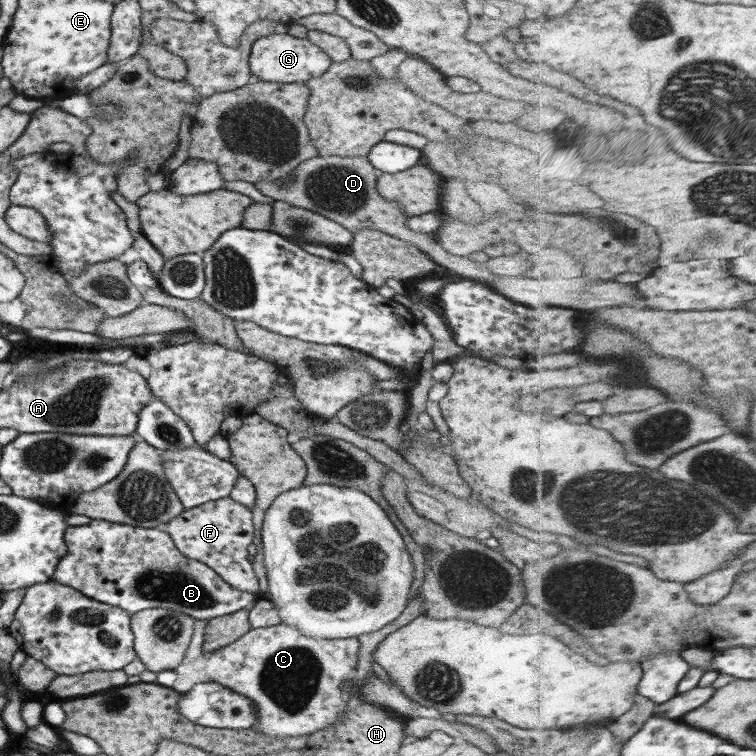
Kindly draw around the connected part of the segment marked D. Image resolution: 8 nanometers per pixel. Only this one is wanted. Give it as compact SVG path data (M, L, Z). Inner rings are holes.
M319 156L300 162L293 170L281 178L272 181L255 182L254 187L273 201L287 202L290 205L315 211L317 214L339 223L352 234L359 229L379 230L394 238L413 244L430 260L447 272L454 273L482 284L489 284L496 280L482 263L472 262L467 257L458 257L442 250L436 243L433 234L413 232L407 228L407 216L401 212L397 202L385 200L377 192L377 177L382 172L373 168L363 156L339 157Z

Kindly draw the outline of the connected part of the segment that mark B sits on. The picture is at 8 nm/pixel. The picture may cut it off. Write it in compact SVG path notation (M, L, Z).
M92 520L86 525L67 526L63 530L67 552L59 558L50 580L63 583L81 594L105 605L116 606L129 614L151 607L179 611L197 620L209 620L231 614L255 602L253 593L241 592L227 584L203 562L183 556L167 532L129 524Z

